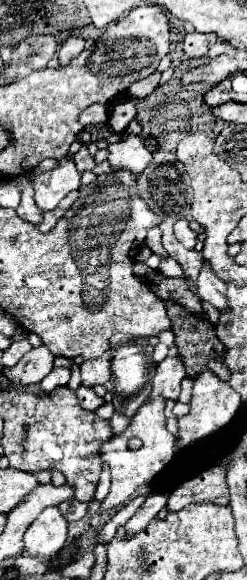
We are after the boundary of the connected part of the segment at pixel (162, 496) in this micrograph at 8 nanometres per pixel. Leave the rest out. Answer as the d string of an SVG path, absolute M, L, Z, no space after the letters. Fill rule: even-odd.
M152 493L146 497L144 505L136 511L136 515L124 525L126 527L126 535L136 535L138 531L142 531L160 511L162 511L162 505L166 503L166 497L168 493Z

